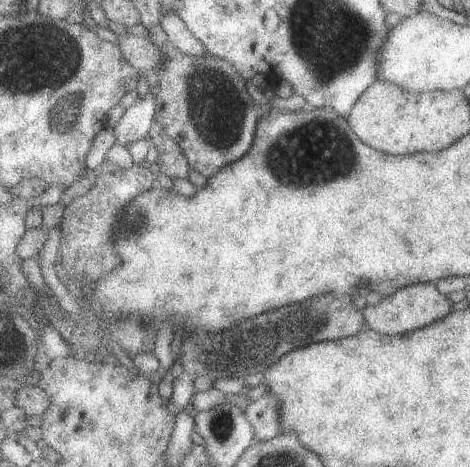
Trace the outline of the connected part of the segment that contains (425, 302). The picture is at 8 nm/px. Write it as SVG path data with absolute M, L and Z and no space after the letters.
M417 283L389 295L376 305L366 305L363 310L368 328L384 335L407 335L425 328L438 320L446 319L454 310L453 302L433 283Z

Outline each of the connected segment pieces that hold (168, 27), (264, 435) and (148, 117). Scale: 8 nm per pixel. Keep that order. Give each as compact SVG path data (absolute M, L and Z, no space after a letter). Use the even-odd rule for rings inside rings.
M161 9L161 12L161 26L179 50L190 54L192 57L211 55L207 47L191 32L191 29L178 14L170 13L164 9Z
M267 390L244 410L255 427L256 442L270 441L281 434L279 407L280 401Z
M152 90L139 102L126 109L123 118L114 128L115 146L128 148L131 143L143 140L151 134L151 122L155 121L156 100Z

